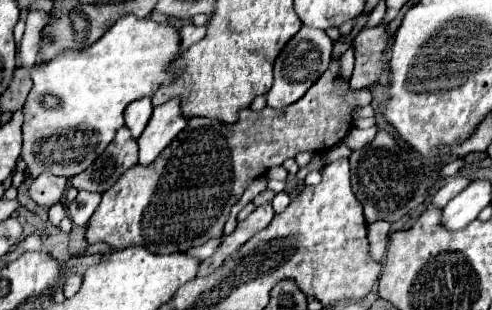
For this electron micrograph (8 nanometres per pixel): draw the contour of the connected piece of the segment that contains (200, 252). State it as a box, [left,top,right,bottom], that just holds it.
[186,237,222,261]

